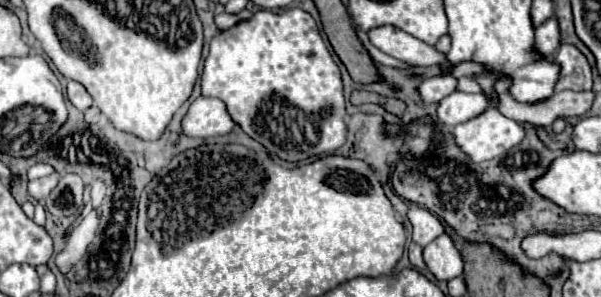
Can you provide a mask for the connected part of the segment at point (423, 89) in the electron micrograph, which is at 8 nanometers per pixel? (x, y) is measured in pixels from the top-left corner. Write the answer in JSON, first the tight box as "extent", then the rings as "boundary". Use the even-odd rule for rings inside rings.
{"extent":[417,77,457,105],"boundary":[[[429,77],[421,85],[417,85],[417,93],[419,93],[423,105],[431,105],[435,101],[441,101],[449,93],[453,93],[455,85],[457,85],[457,81],[449,79],[449,77]]]}

